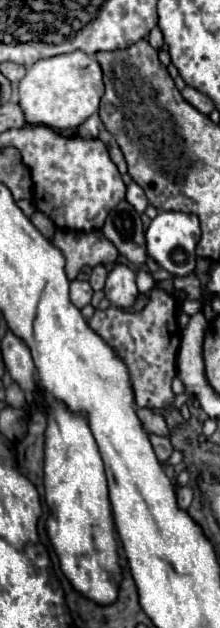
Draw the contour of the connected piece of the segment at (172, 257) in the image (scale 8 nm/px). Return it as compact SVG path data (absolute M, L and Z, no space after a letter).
M161 212L151 220L151 224L145 232L147 256L151 256L169 274L185 278L195 272L195 260L197 260L195 248L197 248L199 238L201 238L201 228L199 228L199 218L195 214Z

